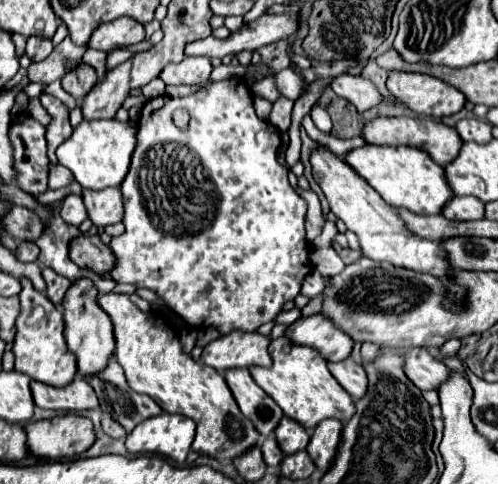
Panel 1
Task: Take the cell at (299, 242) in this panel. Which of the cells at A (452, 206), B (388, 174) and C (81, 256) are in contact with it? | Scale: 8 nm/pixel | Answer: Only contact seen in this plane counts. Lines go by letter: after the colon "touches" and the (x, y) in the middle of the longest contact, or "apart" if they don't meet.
A: apart
B: apart
C: touches (115, 259)

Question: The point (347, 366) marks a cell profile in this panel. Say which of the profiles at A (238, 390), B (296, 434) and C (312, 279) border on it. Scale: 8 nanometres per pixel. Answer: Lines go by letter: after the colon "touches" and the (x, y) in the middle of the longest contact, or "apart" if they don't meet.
A: apart
B: apart
C: apart

